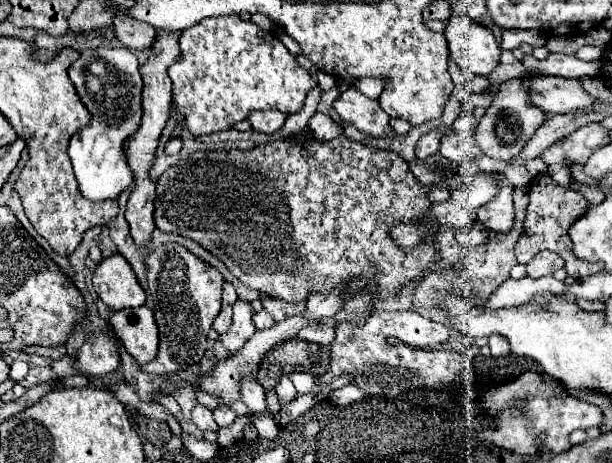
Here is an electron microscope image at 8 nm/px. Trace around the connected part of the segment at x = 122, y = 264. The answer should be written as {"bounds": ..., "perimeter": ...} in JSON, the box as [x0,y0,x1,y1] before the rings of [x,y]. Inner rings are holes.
{"bounds":[94,255,146,311],"perimeter":[[[120,255],[106,257],[94,271],[94,289],[98,297],[114,311],[126,307],[142,307],[146,293],[140,287],[130,263]]]}

